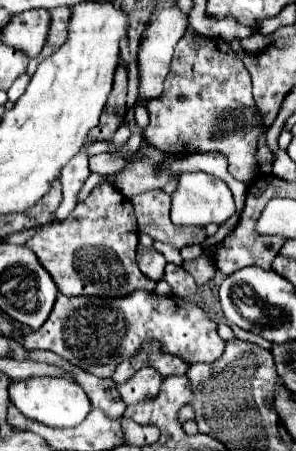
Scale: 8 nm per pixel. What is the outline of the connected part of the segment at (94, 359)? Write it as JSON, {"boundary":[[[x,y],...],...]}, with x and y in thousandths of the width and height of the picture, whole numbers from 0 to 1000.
{"boundary":[[[456,643],[416,661],[233,661],[193,652],[145,727],[84,745],[84,776],[172,776],[328,838],[375,838],[416,798],[456,789],[476,767],[510,754],[530,754],[551,780],[605,789],[632,807],[726,803],[760,776],[760,754],[733,741],[733,714],[720,714],[672,674],[605,656],[537,661],[497,643]]]}

